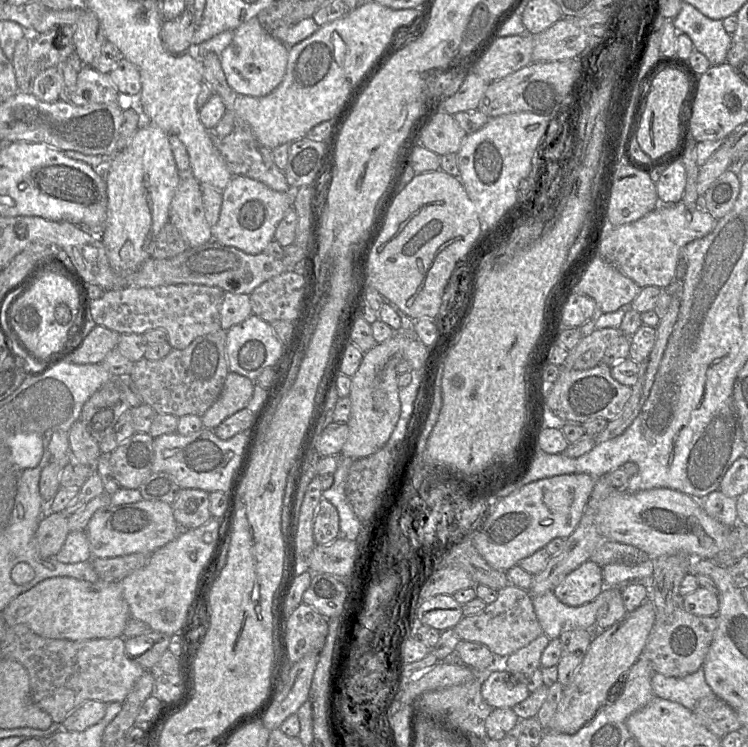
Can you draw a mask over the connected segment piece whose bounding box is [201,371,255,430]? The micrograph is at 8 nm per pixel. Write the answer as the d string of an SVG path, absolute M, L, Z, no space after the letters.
M229 371L219 397L201 416L203 427L214 430L226 418L246 408L253 395L254 384L253 380Z

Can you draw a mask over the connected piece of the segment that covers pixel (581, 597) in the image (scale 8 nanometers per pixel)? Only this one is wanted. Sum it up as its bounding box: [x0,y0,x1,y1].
[553,560,603,606]

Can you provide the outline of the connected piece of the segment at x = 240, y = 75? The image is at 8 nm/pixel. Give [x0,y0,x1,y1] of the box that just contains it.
[220,17,289,97]

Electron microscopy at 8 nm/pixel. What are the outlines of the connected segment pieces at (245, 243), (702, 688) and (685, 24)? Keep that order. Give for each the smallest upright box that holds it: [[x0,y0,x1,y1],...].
[[210,176,291,254],[651,667,715,712],[672,1,732,66]]

